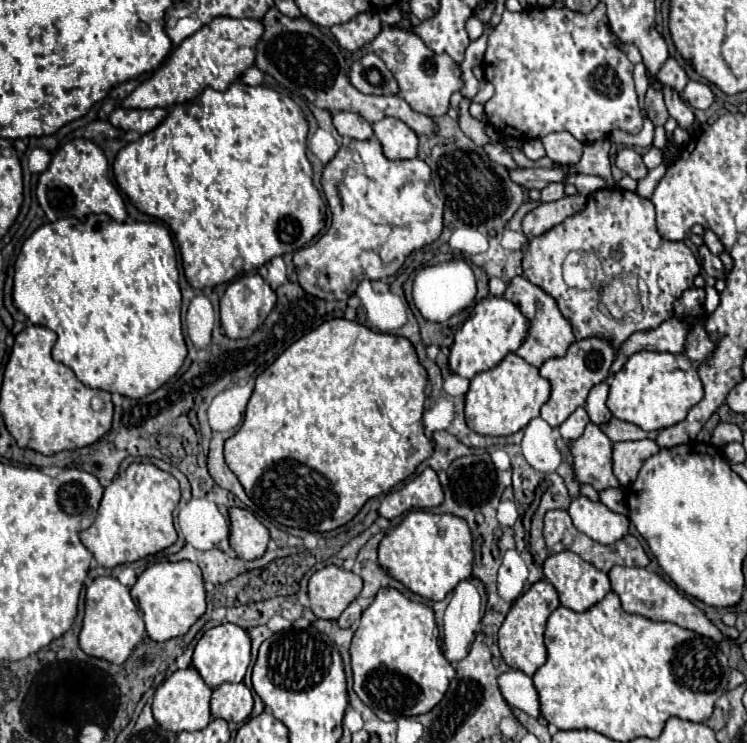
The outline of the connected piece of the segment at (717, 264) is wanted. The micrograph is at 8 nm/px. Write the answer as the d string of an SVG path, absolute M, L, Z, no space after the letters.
M706 246L700 248L700 258L702 258L702 266L704 266L704 272L710 274L712 278L726 278L726 270L724 270L724 264L718 256L714 256Z

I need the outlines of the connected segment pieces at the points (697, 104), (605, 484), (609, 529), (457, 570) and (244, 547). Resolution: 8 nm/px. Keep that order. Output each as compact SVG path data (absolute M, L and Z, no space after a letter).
M694 80L686 84L686 88L682 92L682 98L684 98L686 104L690 104L692 108L698 108L698 110L706 110L714 102L712 90L706 84L694 82Z
M586 424L584 434L570 444L574 456L574 478L580 484L592 484L598 492L618 488L612 474L612 442L596 424Z
M578 496L572 500L568 514L574 526L600 544L614 544L628 534L628 518L622 514L614 514L602 502L592 502L586 496Z
M414 510L388 532L378 544L378 564L388 576L402 582L410 592L428 598L444 600L460 580L472 576L472 534L468 524L458 516L432 514Z
M230 508L230 546L242 560L256 560L270 542L268 530L244 508Z

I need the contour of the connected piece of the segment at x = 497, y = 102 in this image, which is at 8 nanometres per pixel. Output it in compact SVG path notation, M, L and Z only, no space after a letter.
M602 2L588 14L540 6L522 12L506 10L502 22L488 36L488 48L482 62L484 78L494 86L494 96L484 104L488 122L504 136L518 140L544 138L546 134L560 130L568 130L582 144L608 138L616 128L638 134L642 130L642 114L632 80L634 64L614 46L616 40L616 36L608 34L608 16Z

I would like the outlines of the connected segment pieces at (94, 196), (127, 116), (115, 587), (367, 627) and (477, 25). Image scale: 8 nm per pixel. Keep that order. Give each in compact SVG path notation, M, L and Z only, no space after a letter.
M84 138L70 140L54 152L50 166L38 178L36 196L40 208L44 210L50 222L56 222L60 218L70 218L70 216L84 218L88 214L108 214L116 222L126 220L126 206L118 188L110 178L108 160L104 152L94 142Z
M114 108L110 114L110 124L122 130L134 130L138 134L146 134L156 128L166 118L164 108L150 108L150 110L132 110L132 108Z
M100 576L88 586L84 608L86 612L80 630L80 648L88 656L104 658L112 664L122 664L130 656L132 648L146 636L144 622L130 596L130 590L112 576Z
M382 588L362 612L350 654L354 672L352 688L384 722L430 712L456 676L438 646L438 628L432 608L408 600L396 588Z
M470 18L468 22L466 22L466 32L468 32L468 38L470 40L478 40L480 36L482 36L482 32L484 32L484 24L478 20L478 18Z

